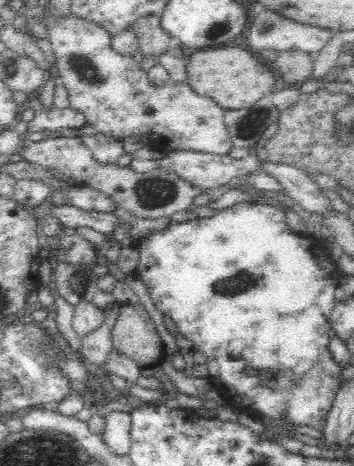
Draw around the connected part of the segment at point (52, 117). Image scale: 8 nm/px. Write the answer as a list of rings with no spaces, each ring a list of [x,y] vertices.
[[[33,91],[27,94],[26,107],[33,110],[33,118],[27,122],[28,130],[33,132],[40,130],[49,130],[49,132],[60,128],[81,128],[87,124],[86,116],[78,110],[72,108],[56,108],[45,106],[41,100],[39,91]]]

